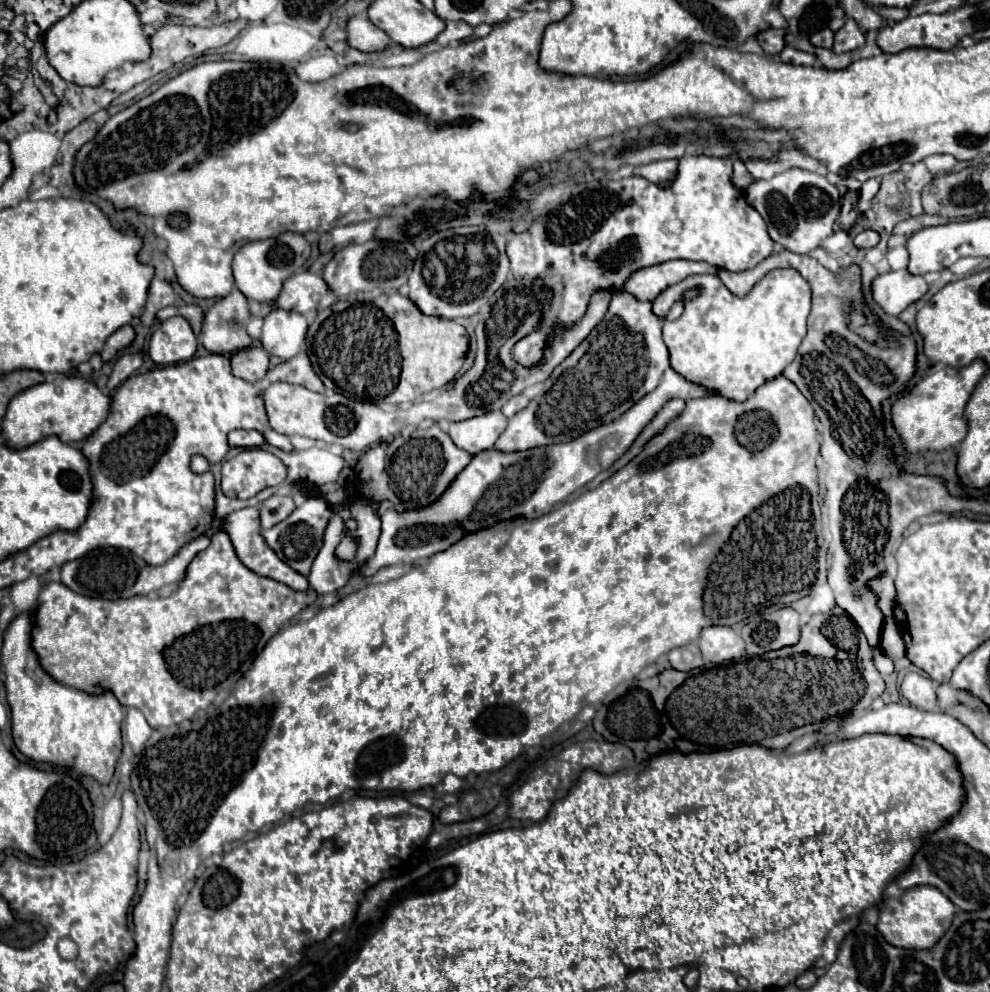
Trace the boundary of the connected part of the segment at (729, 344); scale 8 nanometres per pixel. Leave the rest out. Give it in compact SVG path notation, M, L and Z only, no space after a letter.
M785 268L785 270L773 270L769 272L745 298L733 296L719 276L715 274L697 274L687 276L685 280L669 286L653 300L655 314L667 314L669 308L687 286L703 286L703 296L691 300L685 304L685 312L671 322L665 322L663 326L663 340L671 354L671 368L687 378L689 382L695 382L703 386L707 392L717 392L719 396L725 396L735 402L745 402L761 384L767 380L777 378L797 356L797 348L805 336L805 322L811 310L811 290L809 284L803 280L803 276L797 270Z

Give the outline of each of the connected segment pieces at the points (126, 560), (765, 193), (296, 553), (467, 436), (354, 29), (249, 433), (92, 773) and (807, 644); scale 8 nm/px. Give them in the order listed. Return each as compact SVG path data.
M195 538L195 542L189 542L189 546L183 546L175 558L165 562L163 566L149 566L141 558L135 558L131 554L111 554L105 550L93 550L87 556L67 562L61 568L61 580L67 588L71 588L77 594L89 596L89 598L103 598L103 600L117 600L117 598L131 598L139 594L149 594L159 590L165 584L179 584L185 578L187 566L191 560L203 552L209 546L209 538Z
M791 168L771 180L757 180L745 190L747 202L763 216L769 236L789 252L809 254L819 248L827 236L833 234L833 224L839 216L839 190L815 172Z
M307 498L301 506L297 506L293 510L291 516L287 516L283 522L275 524L269 530L261 530L263 540L267 542L267 546L285 562L289 564L293 570L297 570L299 574L305 576L305 572L309 572L315 554L319 552L319 542L323 538L323 526L329 522L333 510L329 508L329 504L323 498Z
M491 410L487 414L469 420L451 422L449 436L457 448L469 454L477 454L493 448L493 444L497 442L497 438L503 434L505 428L507 428L507 418L499 410Z
M351 18L347 24L349 34L349 46L361 50L361 52L381 52L391 44L391 38L383 34L369 18Z
M233 430L229 434L229 446L241 446L241 448L257 448L265 446L267 440L257 430Z
M17 616L3 638L1 664L5 668L7 702L11 706L13 742L17 750L35 764L53 764L89 776L99 784L109 784L119 756L123 754L121 722L123 706L111 692L91 696L63 686L43 672L31 648L31 618Z
M815 614L801 630L801 640L795 646L781 648L771 652L771 658L779 656L793 656L793 654L811 654L811 656L823 656L833 658L837 654L837 648L823 636L821 628L827 620L827 614Z

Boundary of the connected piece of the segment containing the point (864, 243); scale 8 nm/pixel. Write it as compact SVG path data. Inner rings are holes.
M865 230L855 236L855 246L859 246L859 248L871 248L877 244L879 244L879 234L873 230Z

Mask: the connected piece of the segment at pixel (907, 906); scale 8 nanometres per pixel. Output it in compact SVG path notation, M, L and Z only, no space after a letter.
M915 886L911 890L905 890L897 898L883 898L883 902L879 904L877 930L893 946L907 950L931 948L947 932L947 926L951 926L955 912L955 904L935 886Z

